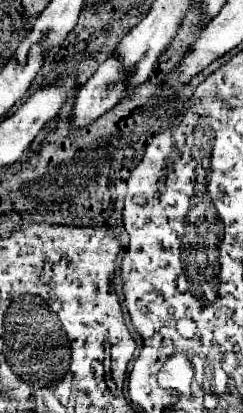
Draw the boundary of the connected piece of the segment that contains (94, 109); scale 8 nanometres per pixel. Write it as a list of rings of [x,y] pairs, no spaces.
[[[114,55],[104,61],[98,71],[78,89],[74,107],[70,111],[72,125],[82,129],[110,111],[124,95],[124,83],[120,75],[120,63]]]

